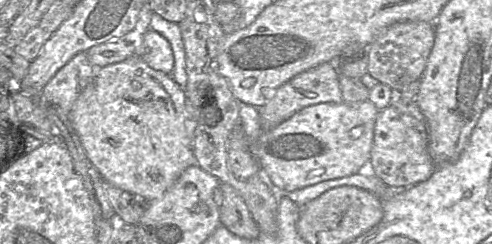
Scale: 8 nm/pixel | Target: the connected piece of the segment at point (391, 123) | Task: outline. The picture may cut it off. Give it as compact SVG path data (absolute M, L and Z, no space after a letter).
M391 101L390 105L379 111L374 126L370 154L373 174L392 189L405 189L426 181L436 168L427 144L426 120L416 102Z

